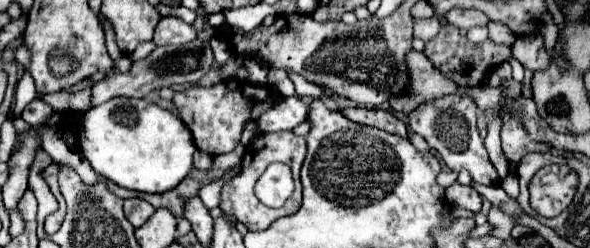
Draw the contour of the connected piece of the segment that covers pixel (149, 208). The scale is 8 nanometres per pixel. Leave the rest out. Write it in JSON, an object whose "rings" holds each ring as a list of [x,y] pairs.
{"rings":[[[130,198],[124,200],[124,214],[136,228],[140,228],[154,214],[154,206],[142,198]]]}

